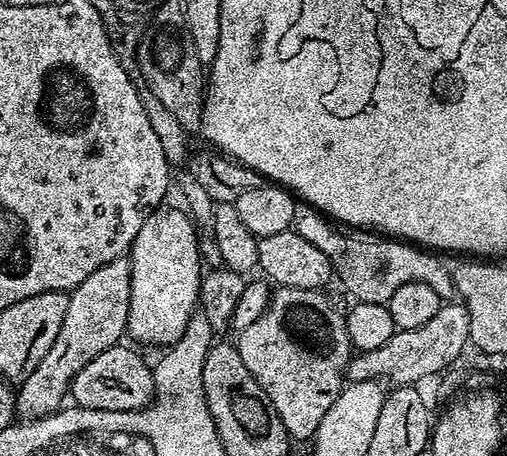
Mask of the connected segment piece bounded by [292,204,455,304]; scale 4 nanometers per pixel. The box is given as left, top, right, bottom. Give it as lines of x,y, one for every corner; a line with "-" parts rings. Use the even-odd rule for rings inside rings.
298,204
295,208
293,231
313,243
332,263
333,273
347,292
358,302
385,304
394,291
407,282
422,282
430,286
442,302
455,297
455,279
450,268
435,256
435,253
417,245
394,238
376,238
380,240
362,240
354,236
332,230
333,225
312,205

